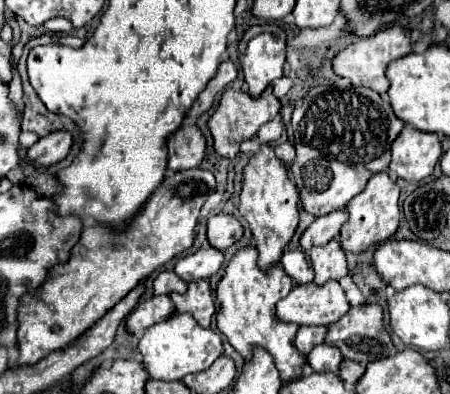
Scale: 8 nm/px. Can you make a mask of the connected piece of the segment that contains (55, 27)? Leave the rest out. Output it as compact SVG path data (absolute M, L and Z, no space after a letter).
M58 17L58 19L46 21L46 23L44 23L44 29L48 29L50 33L68 33L68 31L72 29L72 25L70 25L70 21Z

